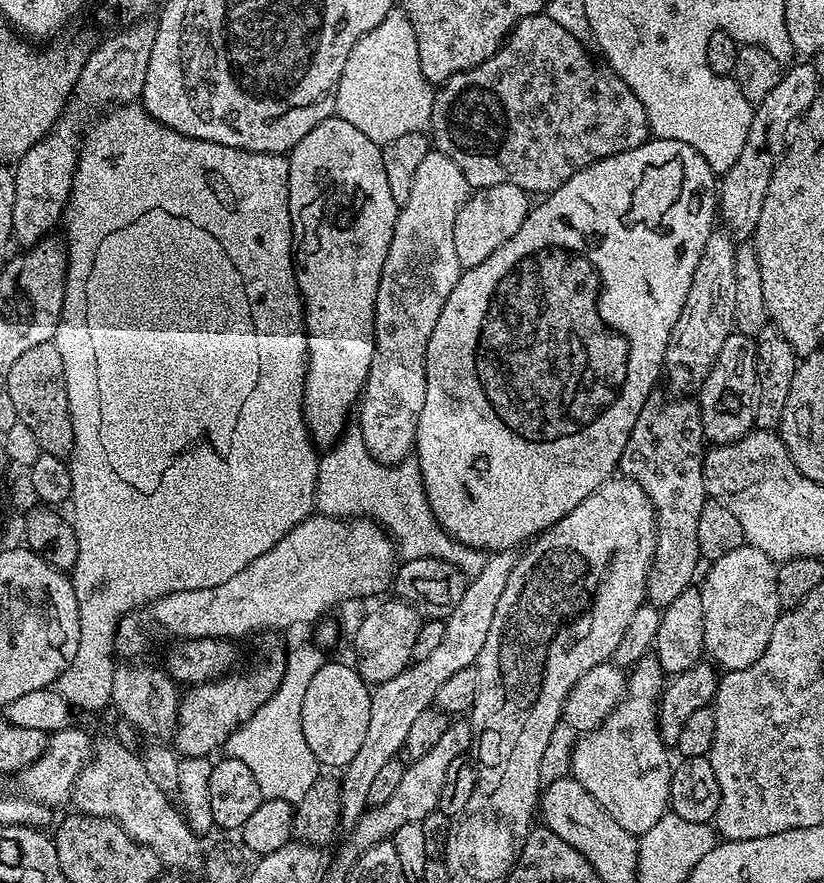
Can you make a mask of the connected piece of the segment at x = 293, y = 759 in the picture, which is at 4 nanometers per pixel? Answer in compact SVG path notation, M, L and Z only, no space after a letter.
M315 643L300 644L296 649L291 649L288 652L288 669L280 689L268 699L262 710L258 710L258 714L254 714L254 718L250 718L250 722L242 725L228 739L227 755L250 766L263 799L298 802L316 782L318 763L302 732L302 702L314 674L325 662L325 653Z

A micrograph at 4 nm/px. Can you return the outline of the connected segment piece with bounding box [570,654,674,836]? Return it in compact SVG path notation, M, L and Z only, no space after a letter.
M655 655L644 656L637 664L632 665L627 673L623 700L604 720L602 735L605 744L600 740L592 740L596 738L591 735L584 734L577 739L576 748L572 751L571 775L604 807L618 826L622 826L622 830L635 836L644 835L669 811L672 798L674 760L668 757L669 745L665 744L660 735L654 735L654 725L658 720L658 701L665 683L666 673Z

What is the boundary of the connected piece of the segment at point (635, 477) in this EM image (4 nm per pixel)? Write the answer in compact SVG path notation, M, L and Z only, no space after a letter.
M659 394L648 397L638 414L638 422L634 422L634 430L630 430L630 438L622 450L622 458L618 469L619 475L626 480L633 480L650 498L652 509L656 511L656 549L650 562L650 570L646 578L644 591L647 603L655 608L663 609L682 594L693 583L696 576L696 563L702 557L698 550L698 514L702 514L702 506L709 499L708 482L704 478L704 453L706 441L702 430L700 405L695 399L663 400Z

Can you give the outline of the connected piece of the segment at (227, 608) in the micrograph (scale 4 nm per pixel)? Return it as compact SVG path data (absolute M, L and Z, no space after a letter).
M313 514L306 517L294 530L290 530L290 534L286 534L286 538L282 538L277 544L270 546L270 550L266 550L266 554L258 554L258 558L254 558L254 562L250 562L245 568L238 570L238 574L234 574L234 578L229 578L227 582L222 582L222 586L210 586L209 588L199 588L198 590L182 590L169 596L163 596L162 599L152 603L150 612L152 612L153 622L162 631L176 636L172 638L183 638L186 640L201 640L202 638L218 638L222 640L225 638L237 638L236 636L248 636L251 632L264 634L269 630L280 630L276 628L292 628L295 624L309 624L309 626L312 626L323 617L320 615L331 604L336 604L339 600L360 600L363 596L376 596L379 592L386 591L387 588L389 591L393 587L397 567L398 553L396 545L392 543L392 537L383 528L372 522L349 522L344 518Z

